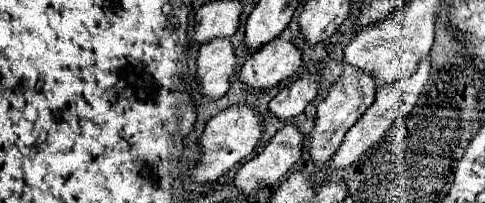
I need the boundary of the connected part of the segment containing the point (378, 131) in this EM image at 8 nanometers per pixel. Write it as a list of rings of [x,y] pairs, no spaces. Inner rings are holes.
[[[424,57],[424,59],[418,63],[418,71],[416,71],[410,79],[400,81],[400,85],[384,85],[384,87],[380,87],[380,89],[376,91],[376,99],[374,99],[372,107],[368,107],[366,113],[358,119],[358,123],[346,133],[346,139],[342,141],[340,151],[334,153],[330,167],[336,169],[336,171],[346,169],[350,163],[358,161],[358,157],[360,157],[362,153],[366,153],[372,145],[376,145],[376,143],[386,135],[386,131],[388,131],[398,119],[408,117],[410,111],[412,111],[412,107],[416,105],[416,101],[418,101],[418,97],[420,97],[420,93],[422,93],[422,89],[424,89],[424,85],[426,85],[426,81],[428,81],[428,75],[430,75],[430,57]]]

